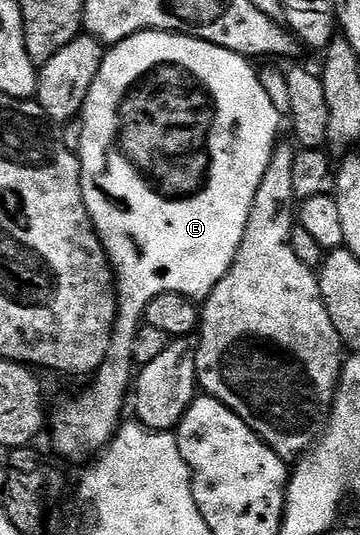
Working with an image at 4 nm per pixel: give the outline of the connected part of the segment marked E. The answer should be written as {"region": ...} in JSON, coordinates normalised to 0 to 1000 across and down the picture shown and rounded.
{"region":[[[383,60],[347,71],[333,82],[311,82],[294,92],[281,131],[269,146],[258,146],[247,183],[236,183],[236,198],[225,211],[231,226],[225,273],[214,290],[225,318],[225,355],[242,398],[258,415],[264,434],[275,439],[286,465],[297,471],[297,480],[308,484],[308,505],[319,512],[331,585],[319,596],[314,632],[303,639],[303,662],[292,662],[292,677],[281,677],[272,695],[261,697],[256,710],[264,712],[222,740],[181,750],[156,770],[150,764],[136,785],[136,807],[142,800],[156,841],[197,860],[239,862],[283,845],[319,815],[319,806],[331,802],[344,783],[342,753],[350,751],[353,731],[364,725],[364,701],[381,695],[381,684],[369,677],[369,632],[381,632],[381,617],[392,609],[414,564],[461,546],[497,546],[528,557],[550,557],[547,553],[572,557],[603,535],[603,527],[625,520],[636,497],[653,486],[658,467],[669,460],[669,445],[681,437],[681,422],[692,415],[692,393],[703,385],[714,348],[725,348],[725,333],[736,333],[736,318],[747,318],[747,295],[778,260],[775,209],[761,194],[767,189],[728,159],[711,123],[706,127],[697,120],[706,118],[689,107],[661,105],[653,97],[553,75],[544,67],[503,67],[494,60]]]}

